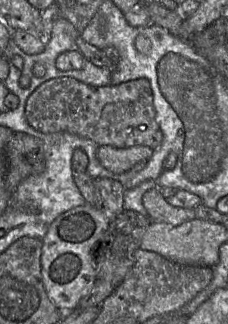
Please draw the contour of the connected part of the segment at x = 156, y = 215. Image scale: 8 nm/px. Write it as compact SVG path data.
M157 185L154 189L145 192L142 203L152 222L178 226L196 218L193 209L169 205L161 194L161 188L158 188Z

